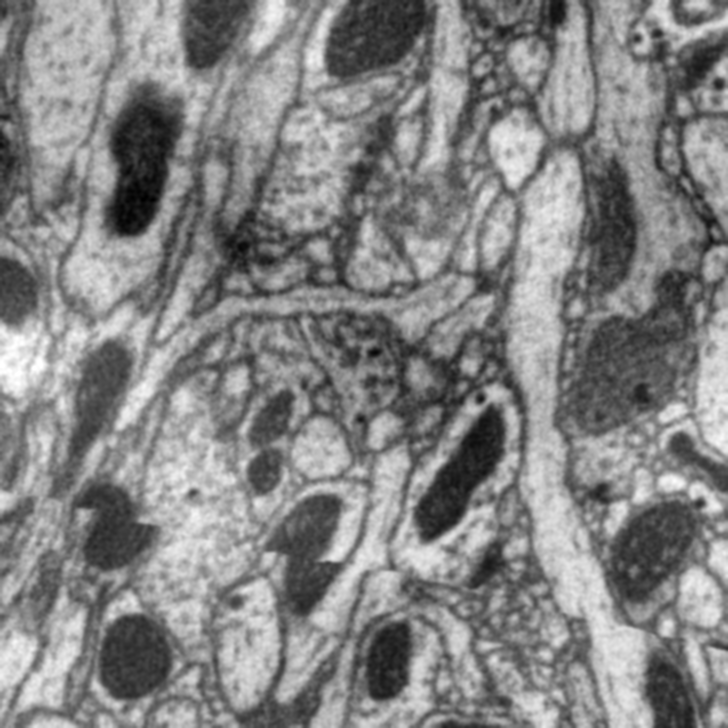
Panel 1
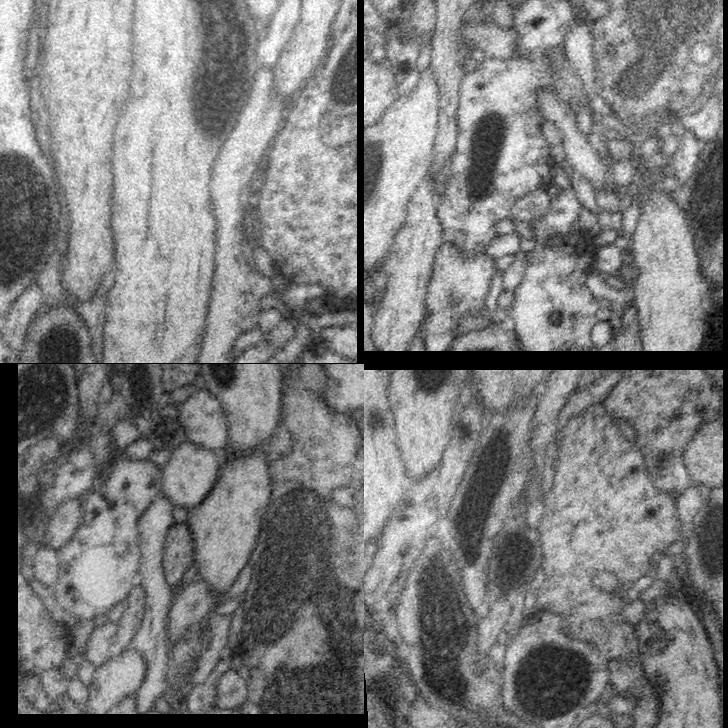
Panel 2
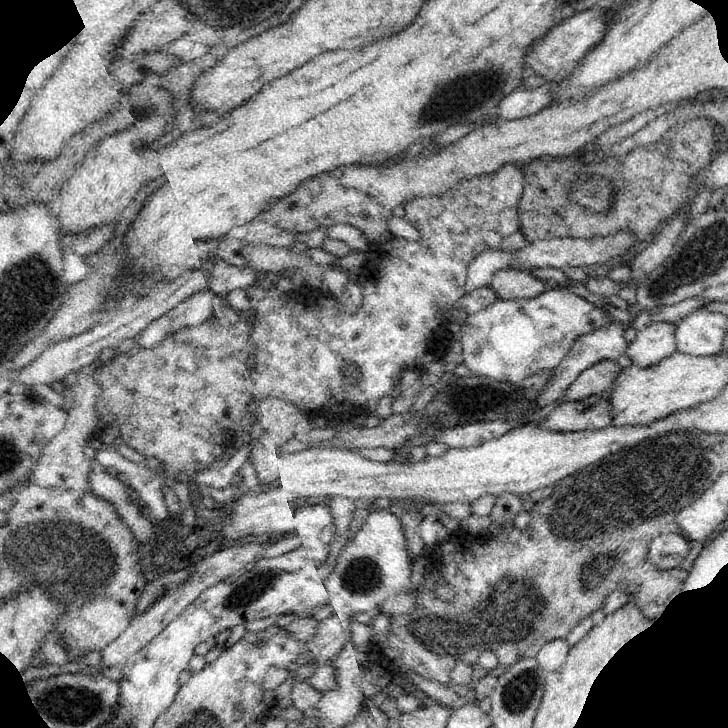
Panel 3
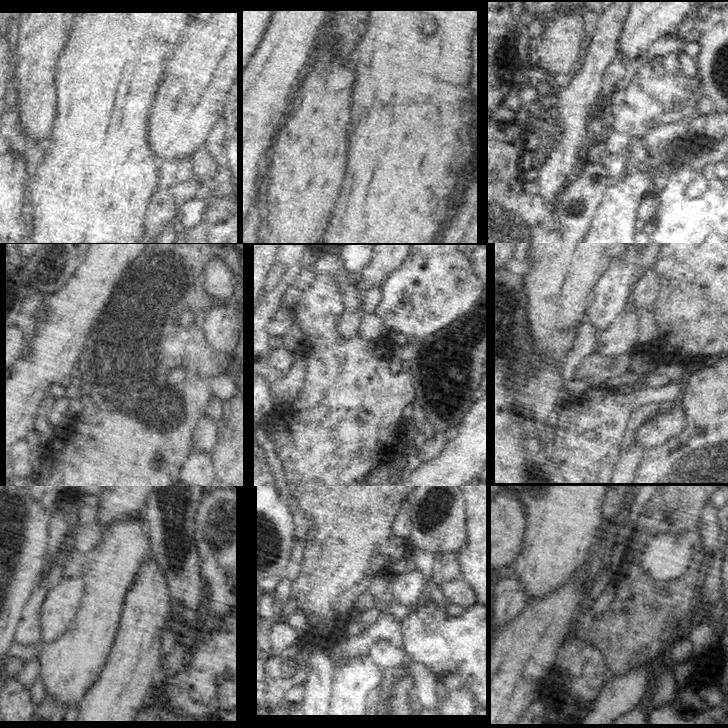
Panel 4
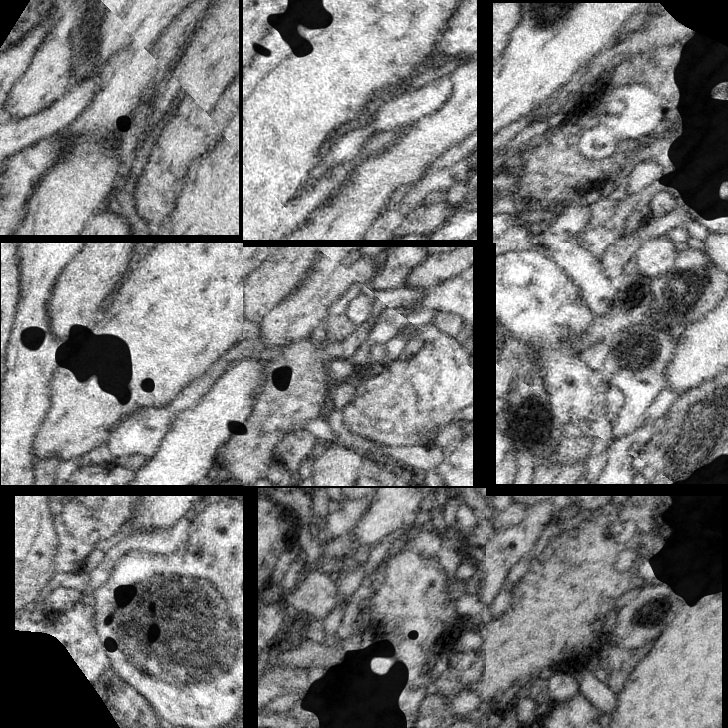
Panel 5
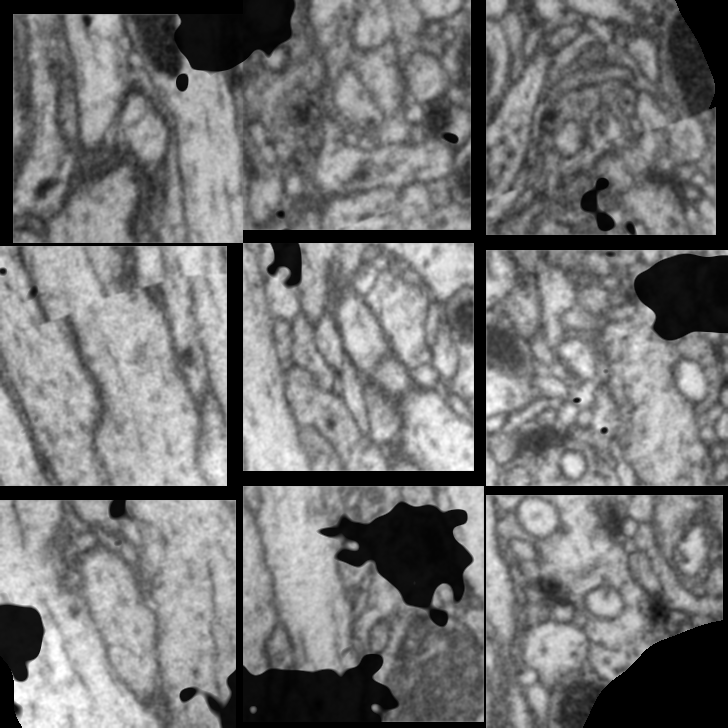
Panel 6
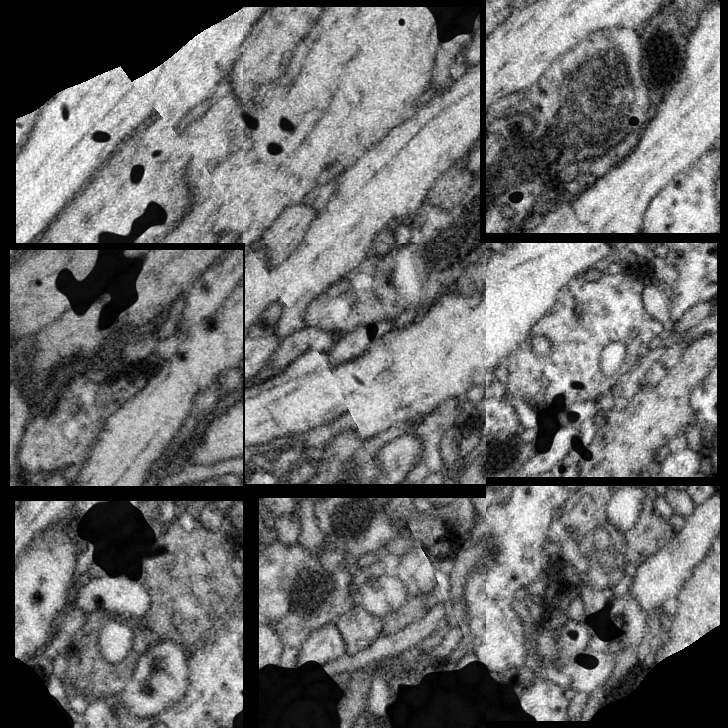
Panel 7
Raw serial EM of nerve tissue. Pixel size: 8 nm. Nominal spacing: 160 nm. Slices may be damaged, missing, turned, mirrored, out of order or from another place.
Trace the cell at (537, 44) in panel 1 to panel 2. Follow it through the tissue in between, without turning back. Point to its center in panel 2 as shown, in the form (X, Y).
(202, 415)

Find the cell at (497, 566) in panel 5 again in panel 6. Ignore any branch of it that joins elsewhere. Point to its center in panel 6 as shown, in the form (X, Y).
(580, 357)

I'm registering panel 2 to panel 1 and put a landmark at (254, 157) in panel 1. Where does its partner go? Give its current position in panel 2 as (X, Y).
(266, 204)

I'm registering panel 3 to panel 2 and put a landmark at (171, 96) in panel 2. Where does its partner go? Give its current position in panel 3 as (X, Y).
(432, 62)

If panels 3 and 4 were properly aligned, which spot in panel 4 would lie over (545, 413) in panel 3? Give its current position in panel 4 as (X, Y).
(20, 311)

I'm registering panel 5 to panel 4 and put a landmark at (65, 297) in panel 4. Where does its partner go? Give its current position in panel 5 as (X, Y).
(660, 350)

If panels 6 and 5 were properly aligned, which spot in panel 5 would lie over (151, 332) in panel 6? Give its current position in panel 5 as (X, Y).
(285, 158)

